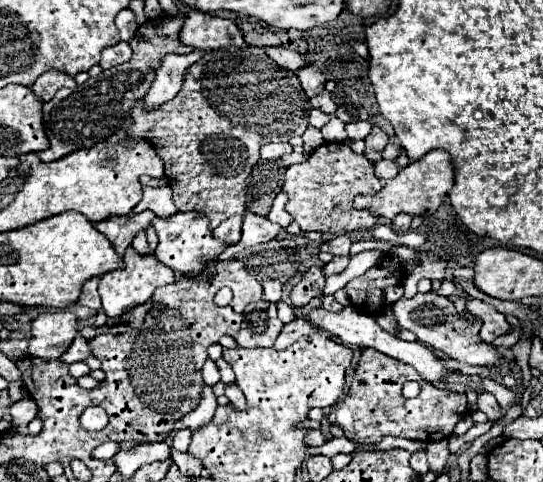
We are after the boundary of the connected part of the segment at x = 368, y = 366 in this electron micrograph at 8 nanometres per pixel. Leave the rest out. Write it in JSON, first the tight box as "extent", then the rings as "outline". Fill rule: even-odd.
{"extent":[328,349,468,443],"outline":[[[364,349],[358,361],[358,367],[352,377],[352,385],[348,395],[336,403],[328,415],[330,425],[338,425],[344,429],[344,437],[364,443],[378,443],[386,435],[418,439],[424,443],[448,439],[460,419],[464,419],[468,407],[466,393],[456,393],[448,389],[438,389],[432,383],[424,381],[414,367],[406,363],[398,363],[398,359],[390,359],[388,355]],[[406,381],[420,383],[420,395],[414,399],[402,397],[402,385]]]}

